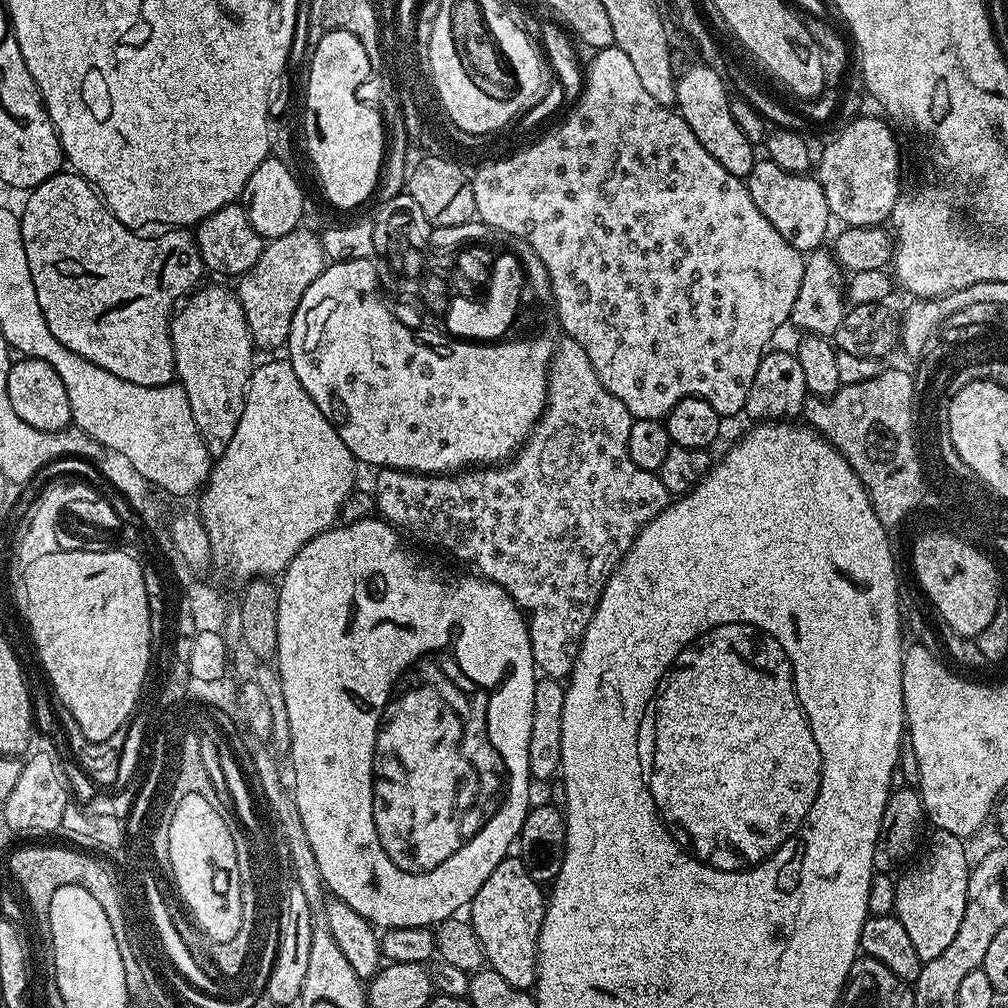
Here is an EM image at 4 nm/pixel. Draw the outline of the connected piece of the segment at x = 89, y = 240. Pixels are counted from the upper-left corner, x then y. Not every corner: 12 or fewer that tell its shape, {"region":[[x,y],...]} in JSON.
{"region":[[71,170],[19,220],[50,334],[134,386],[173,383],[195,235],[118,222]]}

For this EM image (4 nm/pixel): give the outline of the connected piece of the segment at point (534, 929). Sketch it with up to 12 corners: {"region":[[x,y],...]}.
{"region":[[519,855],[470,905],[487,967],[536,986],[546,903]]}

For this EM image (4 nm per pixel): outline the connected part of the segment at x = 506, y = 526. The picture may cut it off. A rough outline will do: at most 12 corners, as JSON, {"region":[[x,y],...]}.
{"region":[[574,339],[507,462],[382,468],[376,508],[526,613],[571,676],[670,503]]}

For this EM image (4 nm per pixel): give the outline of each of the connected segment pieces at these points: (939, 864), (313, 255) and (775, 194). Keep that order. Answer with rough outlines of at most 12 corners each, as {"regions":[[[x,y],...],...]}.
{"regions":[[[935,829],[896,883],[895,915],[921,963],[958,934],[970,860]],[[315,231],[267,241],[234,288],[257,349],[283,349],[326,257]],[[760,158],[746,183],[766,222],[807,254],[830,213],[815,175]]]}

